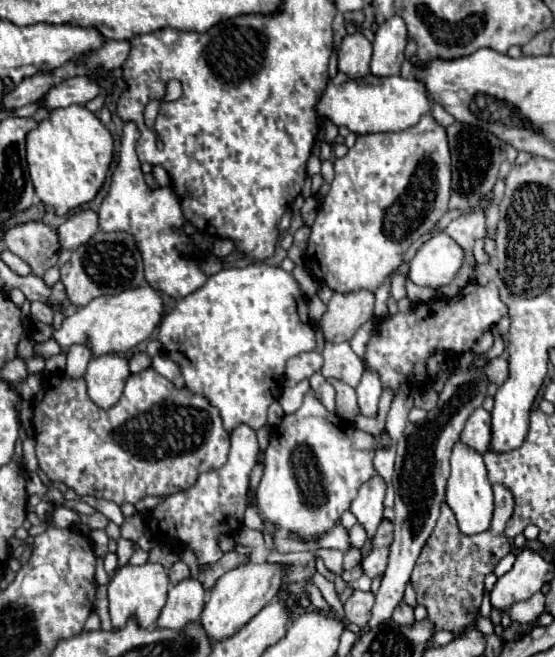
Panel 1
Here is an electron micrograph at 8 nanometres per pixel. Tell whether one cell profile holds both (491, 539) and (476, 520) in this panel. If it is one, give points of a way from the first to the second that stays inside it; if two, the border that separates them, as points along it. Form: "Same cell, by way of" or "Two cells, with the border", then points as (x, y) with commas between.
Two cells, with the border (445, 501), (456, 517), (460, 532), (465, 534), (465, 537), (475, 537), (475, 535), (483, 534), (486, 530), (490, 529), (495, 508), (493, 485)

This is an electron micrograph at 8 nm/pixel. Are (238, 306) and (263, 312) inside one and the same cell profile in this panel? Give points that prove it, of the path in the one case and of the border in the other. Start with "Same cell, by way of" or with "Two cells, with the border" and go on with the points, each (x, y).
Same cell, by way of (251, 312)

